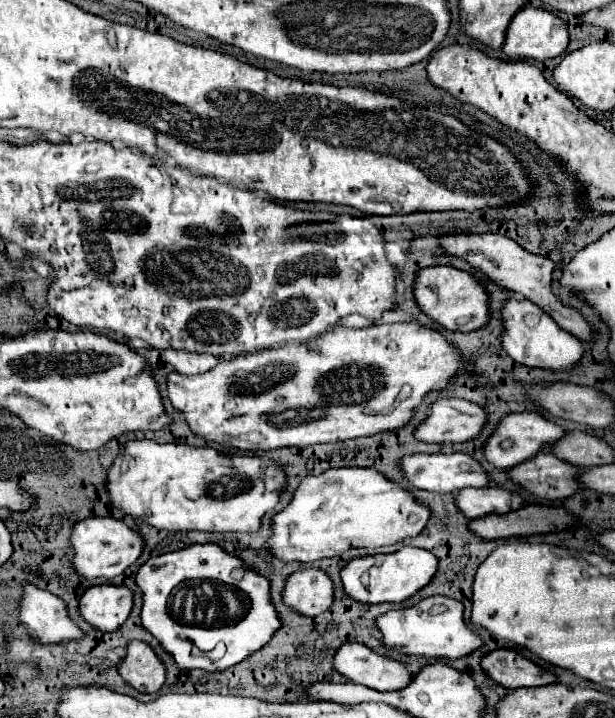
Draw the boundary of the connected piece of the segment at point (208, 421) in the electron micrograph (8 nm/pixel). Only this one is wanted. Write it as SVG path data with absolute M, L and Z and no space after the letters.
M417 323L371 325L367 329L337 325L313 343L285 345L247 357L225 359L219 361L217 367L191 377L173 371L167 375L167 389L171 405L183 415L193 435L261 455L287 445L307 447L399 429L411 419L413 409L427 391L445 389L449 385L449 379L461 367L459 361L455 347L451 347L441 333Z

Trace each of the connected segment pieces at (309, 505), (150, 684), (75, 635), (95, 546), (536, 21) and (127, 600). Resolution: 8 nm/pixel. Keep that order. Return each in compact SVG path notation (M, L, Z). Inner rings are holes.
M341 467L341 469L327 469L321 475L307 475L299 487L293 491L293 499L289 505L275 513L273 523L271 523L271 537L265 541L263 549L267 549L275 559L283 559L287 563L297 561L297 563L313 563L323 557L335 557L341 555L343 551L351 547L383 547L383 545L393 545L405 537L415 537L421 533L429 519L429 509L413 499L413 495L391 481L387 481L381 473L375 469L351 469L351 467Z
M129 641L127 655L117 665L119 675L139 693L157 693L165 681L165 667L143 641Z
M23 583L23 599L19 599L19 619L25 625L25 629L29 631L29 635L39 643L71 641L71 639L79 639L83 635L83 631L67 617L65 603L57 595L45 591L45 589L39 589L33 583Z
M87 517L71 529L71 565L75 573L83 579L113 579L121 575L129 565L137 561L143 549L143 539L139 533L131 531L125 523L113 517Z
M523 7L519 9L519 13L515 13L515 17L511 19L507 31L505 31L505 43L501 47L503 55L511 61L545 61L545 59L553 59L559 57L565 47L567 47L567 25L553 13L545 11L545 9L535 9L535 7Z
M101 583L89 587L79 599L79 615L101 633L115 631L125 623L133 605L133 593L127 587Z

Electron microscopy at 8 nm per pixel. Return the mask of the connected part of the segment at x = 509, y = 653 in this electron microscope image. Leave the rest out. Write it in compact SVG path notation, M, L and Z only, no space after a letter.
M495 649L481 659L481 669L489 679L505 689L537 687L555 683L555 675L543 671L513 649Z

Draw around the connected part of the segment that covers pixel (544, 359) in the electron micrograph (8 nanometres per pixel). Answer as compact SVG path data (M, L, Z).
M515 297L505 299L501 307L501 325L503 325L501 347L503 351L507 351L507 355L511 355L511 359L515 359L521 365L559 371L575 365L583 355L581 341L563 331L559 325L555 325L551 317L547 317L537 305L533 305L527 299L515 299Z

